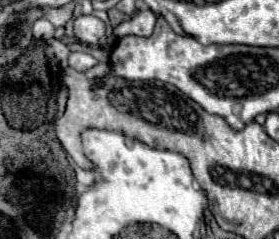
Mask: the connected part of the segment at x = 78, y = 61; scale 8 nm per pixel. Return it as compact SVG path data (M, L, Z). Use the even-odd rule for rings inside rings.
M75 51L75 53L69 55L69 67L73 67L73 69L79 71L79 73L89 71L89 69L95 67L97 63L99 63L99 61L97 61L93 55L85 53L85 51Z

